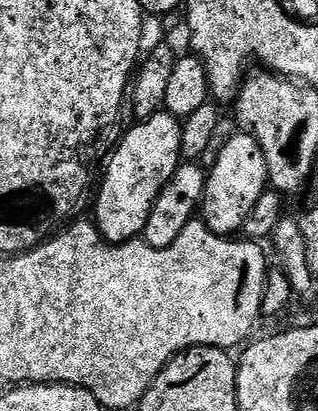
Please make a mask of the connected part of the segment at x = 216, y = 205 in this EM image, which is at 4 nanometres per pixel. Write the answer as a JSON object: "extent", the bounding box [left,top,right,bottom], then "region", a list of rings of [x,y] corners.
{"extent":[201,132,268,232],"region":[[[235,132],[220,148],[215,167],[207,174],[207,187],[201,203],[202,221],[216,232],[238,231],[268,186],[267,160],[261,144],[252,134]]]}

